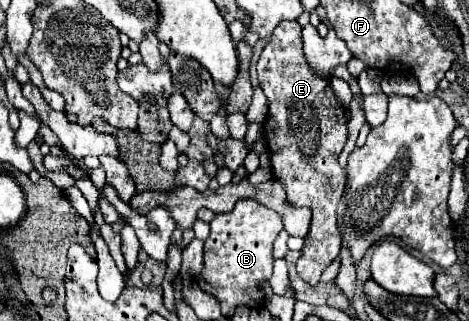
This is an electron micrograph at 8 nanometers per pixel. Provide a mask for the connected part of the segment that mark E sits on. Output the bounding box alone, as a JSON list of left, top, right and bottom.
[258,20,348,286]

